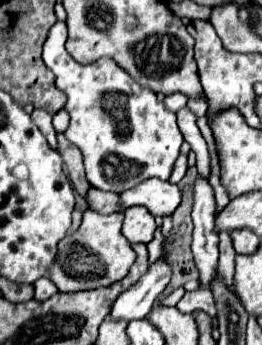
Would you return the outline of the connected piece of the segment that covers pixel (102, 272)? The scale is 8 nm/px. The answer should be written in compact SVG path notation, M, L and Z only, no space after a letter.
M92 209L84 211L80 227L58 243L58 257L54 265L50 265L48 269L48 277L50 281L54 281L60 293L76 293L108 287L126 277L128 269L136 259L136 253L122 235L122 221L124 213L100 215Z

